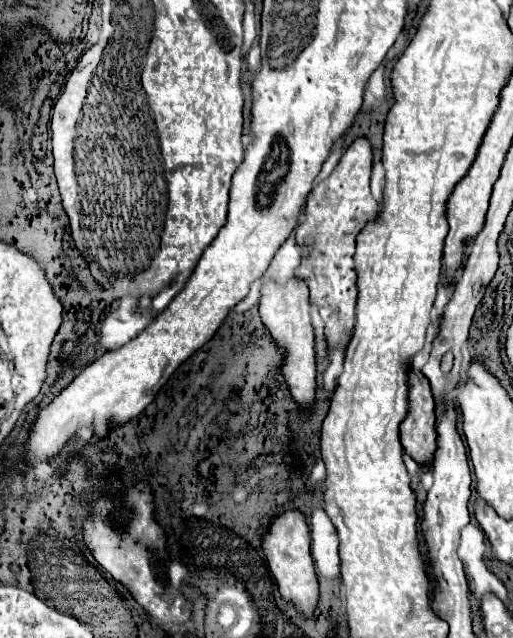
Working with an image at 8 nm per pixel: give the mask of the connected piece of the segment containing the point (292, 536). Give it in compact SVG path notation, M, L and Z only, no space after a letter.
M300 511L282 513L264 535L262 547L270 561L270 571L278 583L282 599L294 603L304 615L312 615L318 603L318 579L314 573L314 559L310 555L310 529L304 515Z

